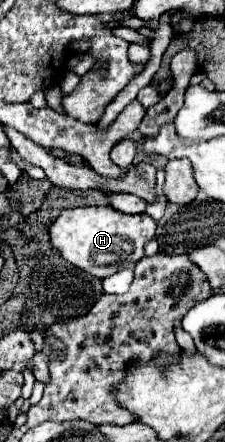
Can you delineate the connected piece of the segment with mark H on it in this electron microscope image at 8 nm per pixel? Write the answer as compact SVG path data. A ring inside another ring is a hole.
M80 207L64 209L48 229L50 243L74 267L104 279L120 269L132 269L144 257L146 241L154 239L156 223L144 213L128 217L112 207Z

